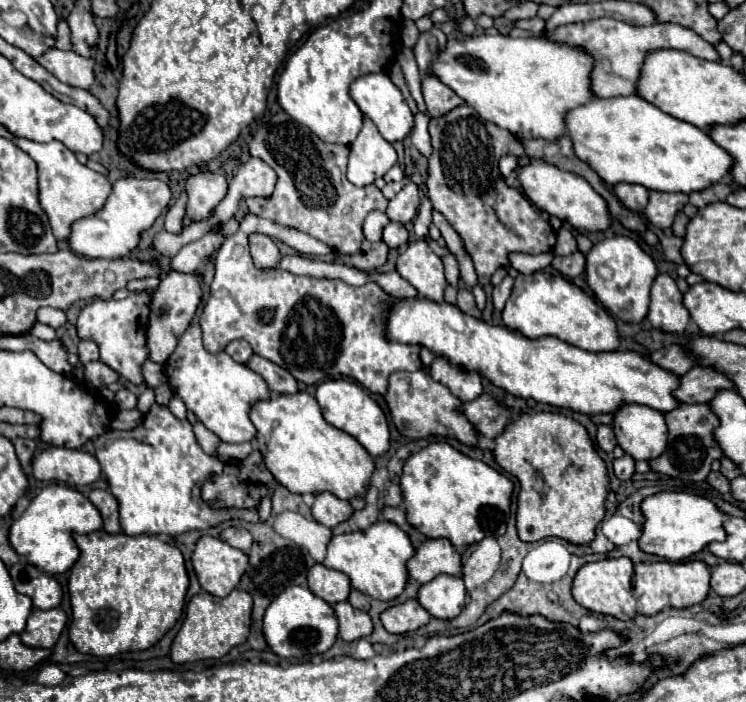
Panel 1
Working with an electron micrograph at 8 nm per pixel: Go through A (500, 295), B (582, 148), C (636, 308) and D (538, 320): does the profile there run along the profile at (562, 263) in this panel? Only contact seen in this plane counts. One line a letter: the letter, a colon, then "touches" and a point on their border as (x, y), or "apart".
A: apart
B: apart
C: touches (585, 264)
D: touches (564, 275)

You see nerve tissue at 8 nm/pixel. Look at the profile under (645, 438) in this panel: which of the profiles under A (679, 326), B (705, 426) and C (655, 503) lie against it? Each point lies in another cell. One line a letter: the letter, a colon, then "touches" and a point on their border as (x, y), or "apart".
A: apart
B: touches (667, 439)
C: apart

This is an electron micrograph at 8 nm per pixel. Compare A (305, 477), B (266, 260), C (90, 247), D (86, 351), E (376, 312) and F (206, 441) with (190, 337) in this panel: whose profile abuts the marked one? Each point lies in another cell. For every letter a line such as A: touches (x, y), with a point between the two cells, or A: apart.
A: touches (251, 418)
B: apart
C: apart
D: apart
E: touches (203, 342)
F: touches (209, 429)

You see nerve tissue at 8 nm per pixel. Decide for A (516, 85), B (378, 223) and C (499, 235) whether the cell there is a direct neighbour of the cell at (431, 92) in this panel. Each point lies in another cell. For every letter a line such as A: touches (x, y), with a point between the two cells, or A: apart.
A: touches (449, 87)
B: apart
C: touches (448, 111)

